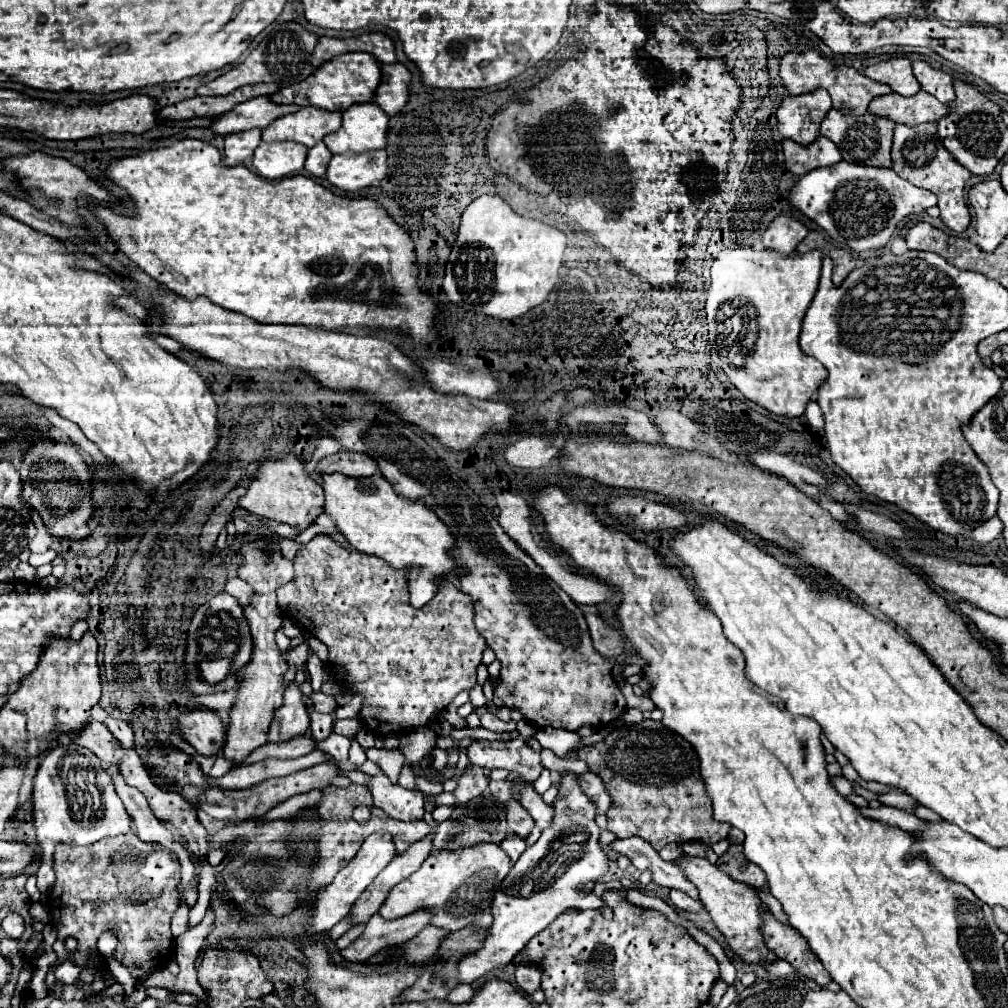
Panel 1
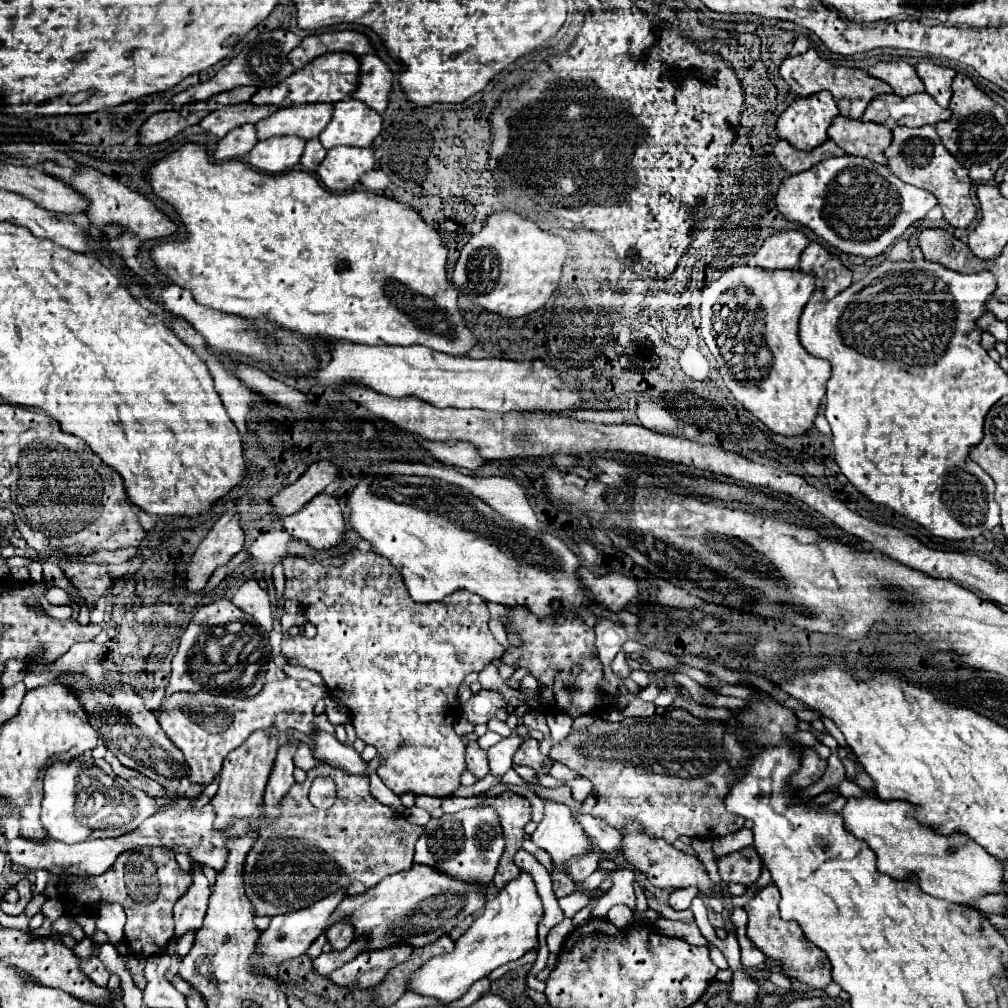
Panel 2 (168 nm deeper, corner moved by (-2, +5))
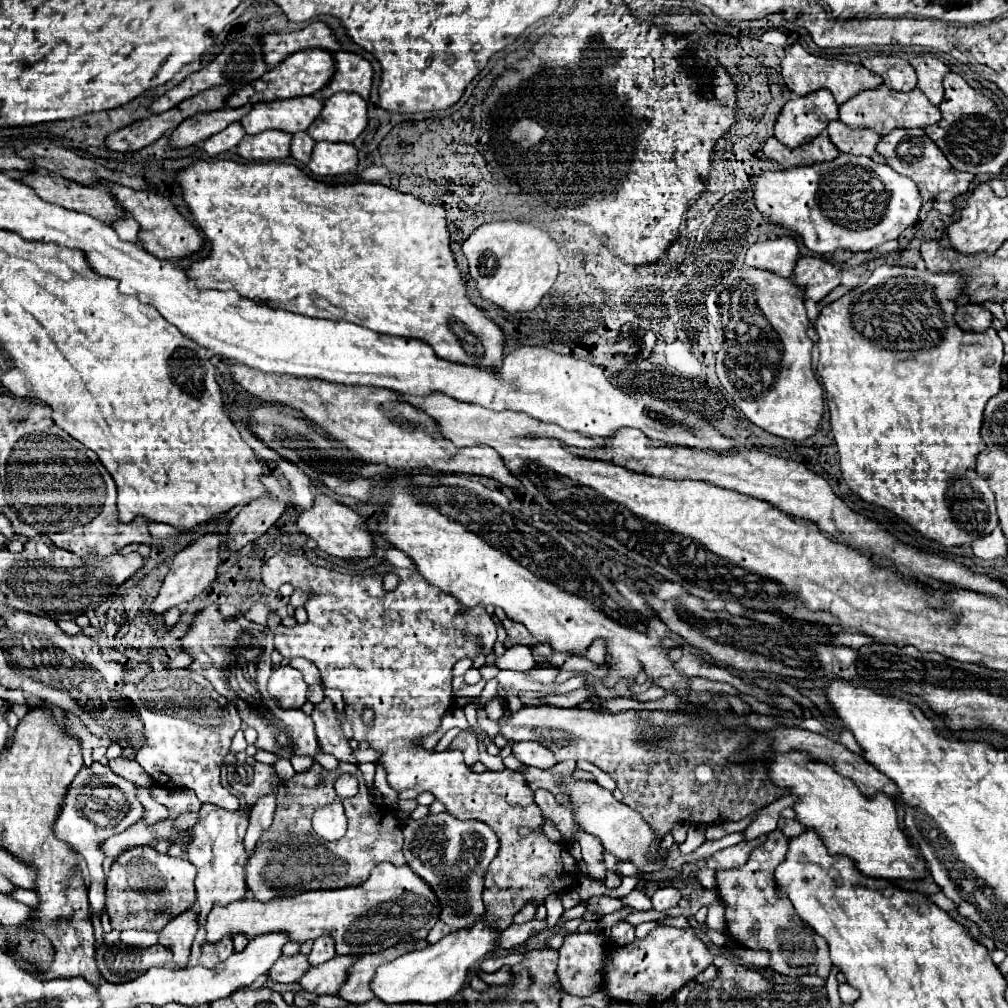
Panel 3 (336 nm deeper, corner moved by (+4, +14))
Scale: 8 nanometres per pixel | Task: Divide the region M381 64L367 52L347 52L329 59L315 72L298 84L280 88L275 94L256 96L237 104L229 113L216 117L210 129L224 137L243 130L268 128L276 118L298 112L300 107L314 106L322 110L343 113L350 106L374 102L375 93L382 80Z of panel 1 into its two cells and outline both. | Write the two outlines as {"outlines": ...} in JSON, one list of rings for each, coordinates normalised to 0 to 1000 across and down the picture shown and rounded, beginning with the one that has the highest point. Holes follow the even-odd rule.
{"outlines":[[[[344,52],[326,59],[313,71],[296,83],[288,83],[269,93],[271,101],[296,103],[297,106],[312,105],[319,109],[340,112],[347,105],[371,101],[372,92],[379,79],[378,63],[364,52]]],[[[268,94],[254,95],[235,103],[227,112],[214,116],[208,128],[222,136],[241,129],[266,127],[274,117],[296,111],[296,103],[277,103]]]]}

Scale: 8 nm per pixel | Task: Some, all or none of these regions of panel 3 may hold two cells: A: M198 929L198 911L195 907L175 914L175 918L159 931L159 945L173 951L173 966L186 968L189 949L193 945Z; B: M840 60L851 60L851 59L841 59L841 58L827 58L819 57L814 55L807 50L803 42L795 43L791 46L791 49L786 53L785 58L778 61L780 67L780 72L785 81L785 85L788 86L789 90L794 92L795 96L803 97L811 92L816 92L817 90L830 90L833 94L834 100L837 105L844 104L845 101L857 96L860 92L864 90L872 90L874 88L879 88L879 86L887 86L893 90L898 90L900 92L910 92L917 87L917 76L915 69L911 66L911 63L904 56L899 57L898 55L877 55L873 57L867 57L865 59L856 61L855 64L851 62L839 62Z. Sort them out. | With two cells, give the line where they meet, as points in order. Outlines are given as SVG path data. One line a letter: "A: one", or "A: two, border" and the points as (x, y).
A: one
B: two, border (859, 61), (869, 70), (876, 73), (884, 84)

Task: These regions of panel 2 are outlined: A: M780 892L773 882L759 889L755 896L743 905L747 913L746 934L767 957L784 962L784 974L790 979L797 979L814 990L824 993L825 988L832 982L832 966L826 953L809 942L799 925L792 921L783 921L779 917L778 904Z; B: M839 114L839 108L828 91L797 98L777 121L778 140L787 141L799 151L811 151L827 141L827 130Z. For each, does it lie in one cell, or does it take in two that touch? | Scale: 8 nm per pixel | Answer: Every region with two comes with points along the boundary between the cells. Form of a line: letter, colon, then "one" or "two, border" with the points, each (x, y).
A: one
B: one

